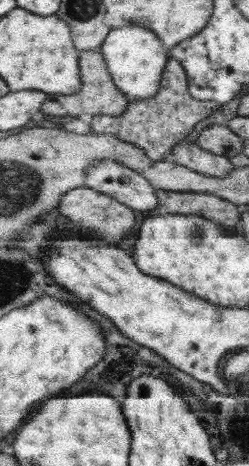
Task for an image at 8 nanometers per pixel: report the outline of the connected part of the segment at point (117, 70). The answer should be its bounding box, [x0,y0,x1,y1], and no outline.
[99,26,170,102]

